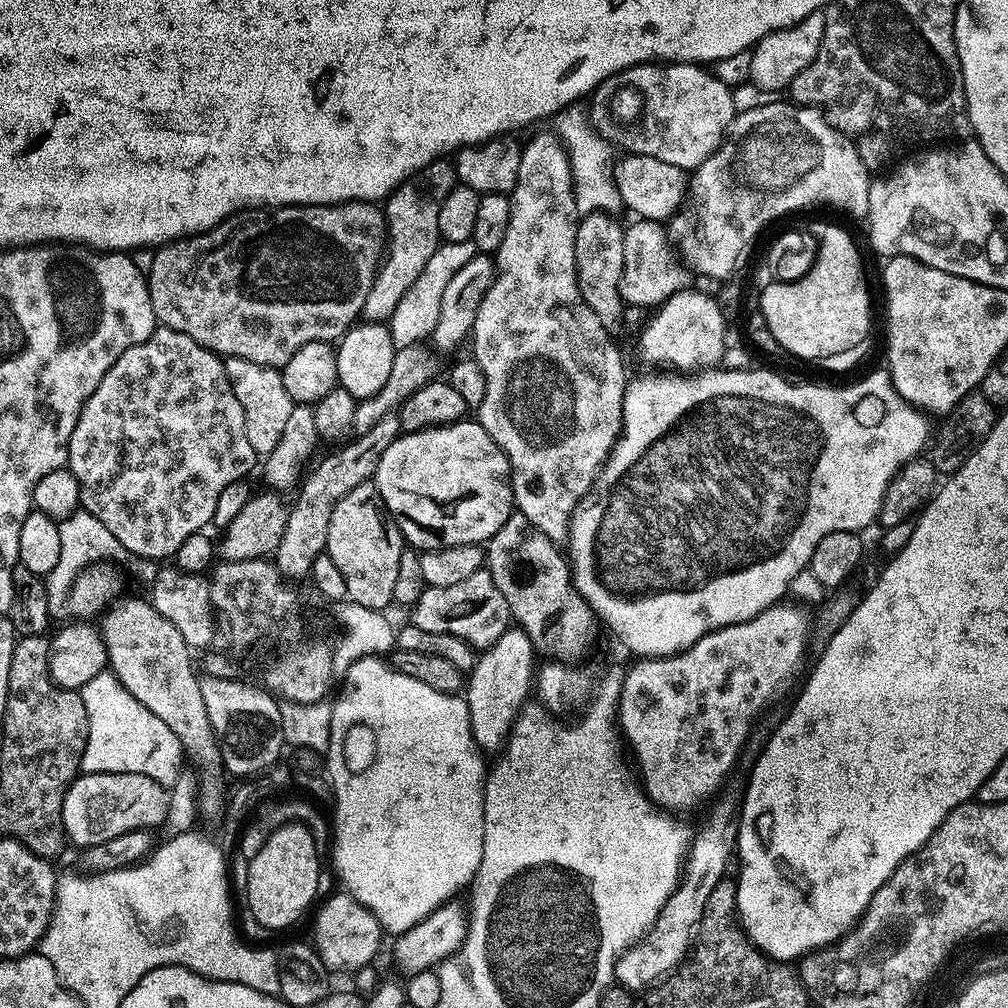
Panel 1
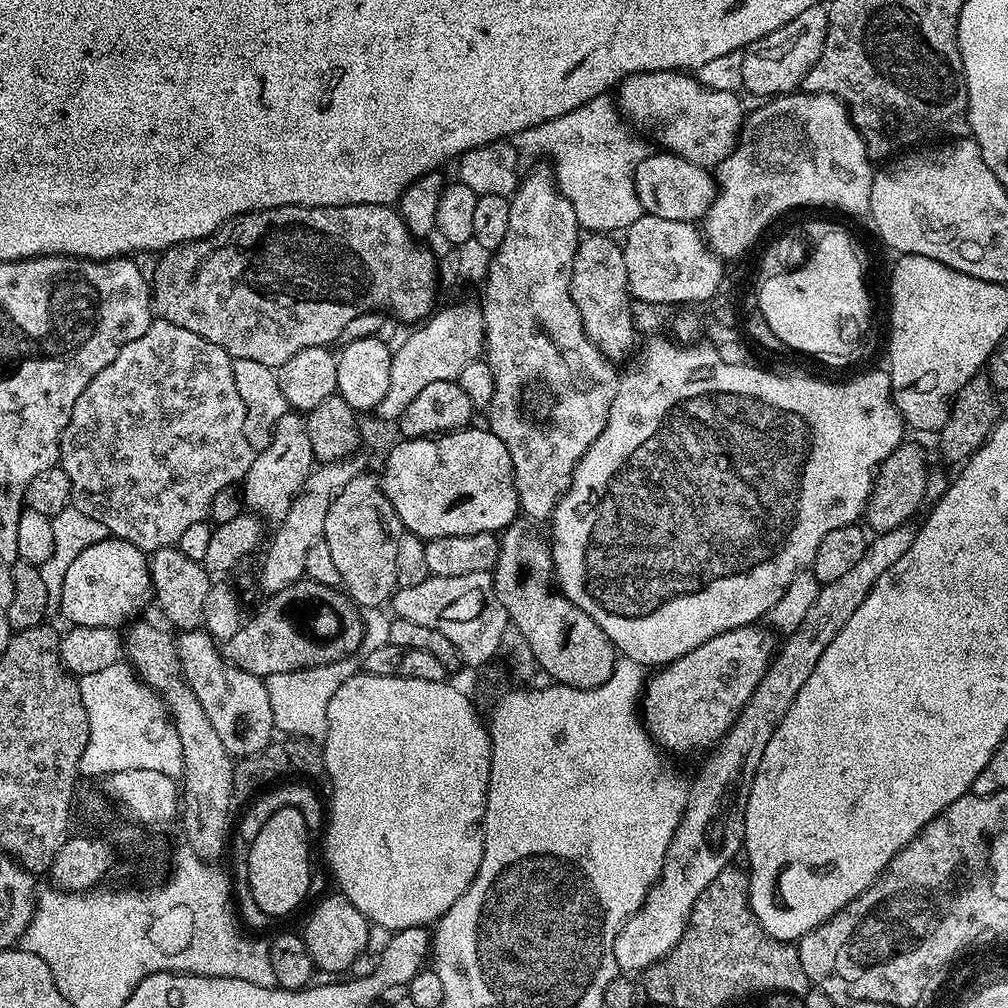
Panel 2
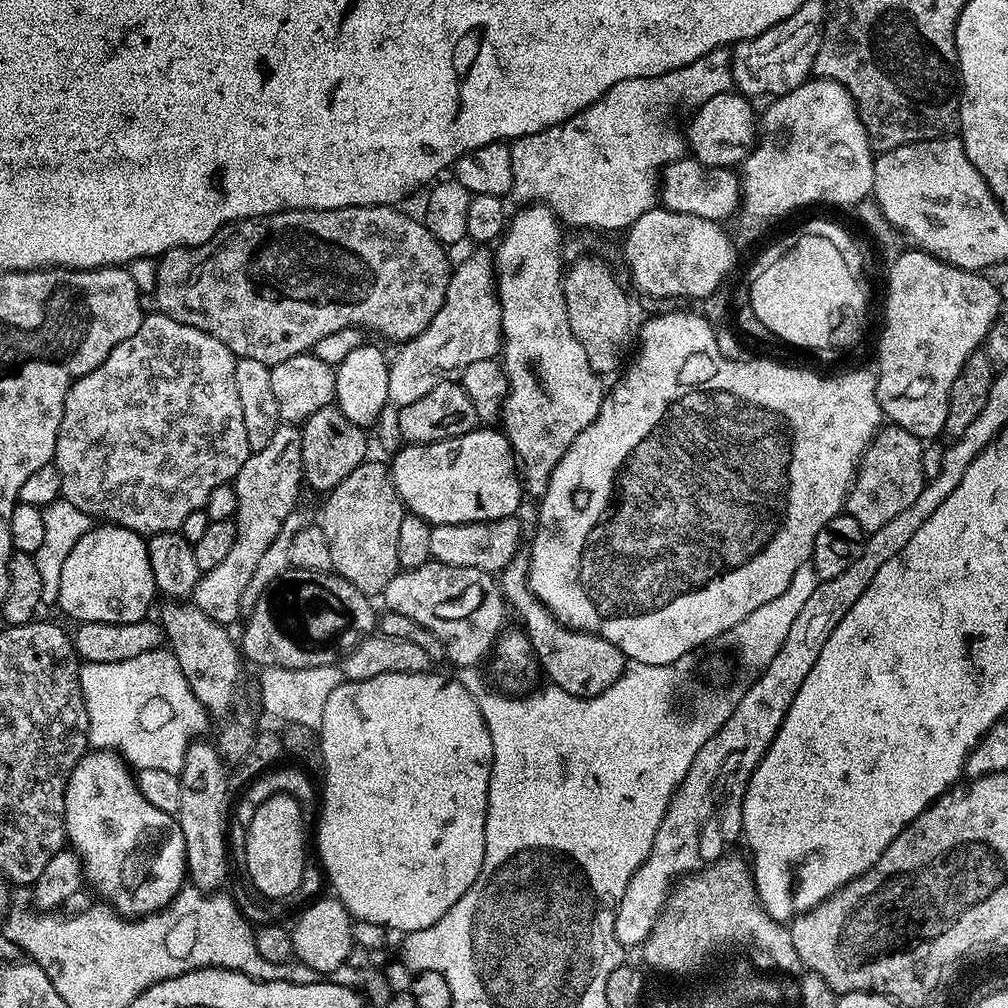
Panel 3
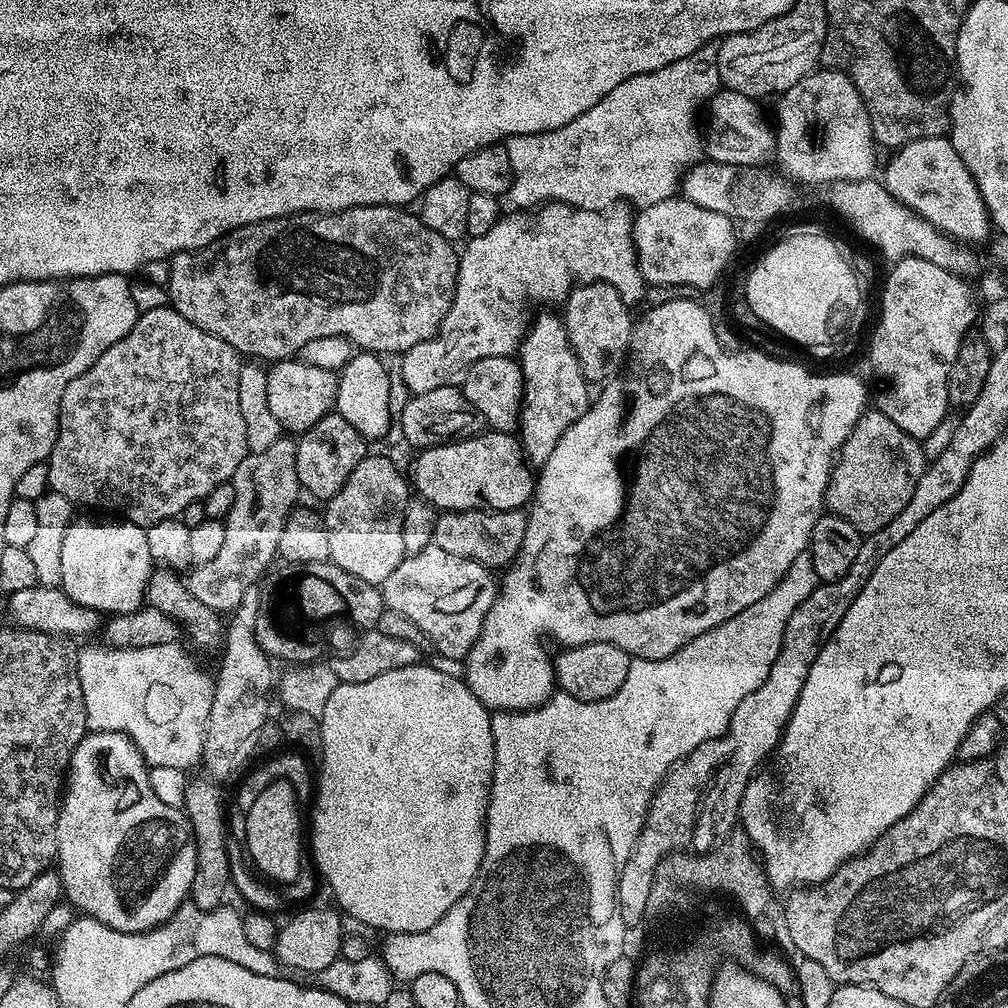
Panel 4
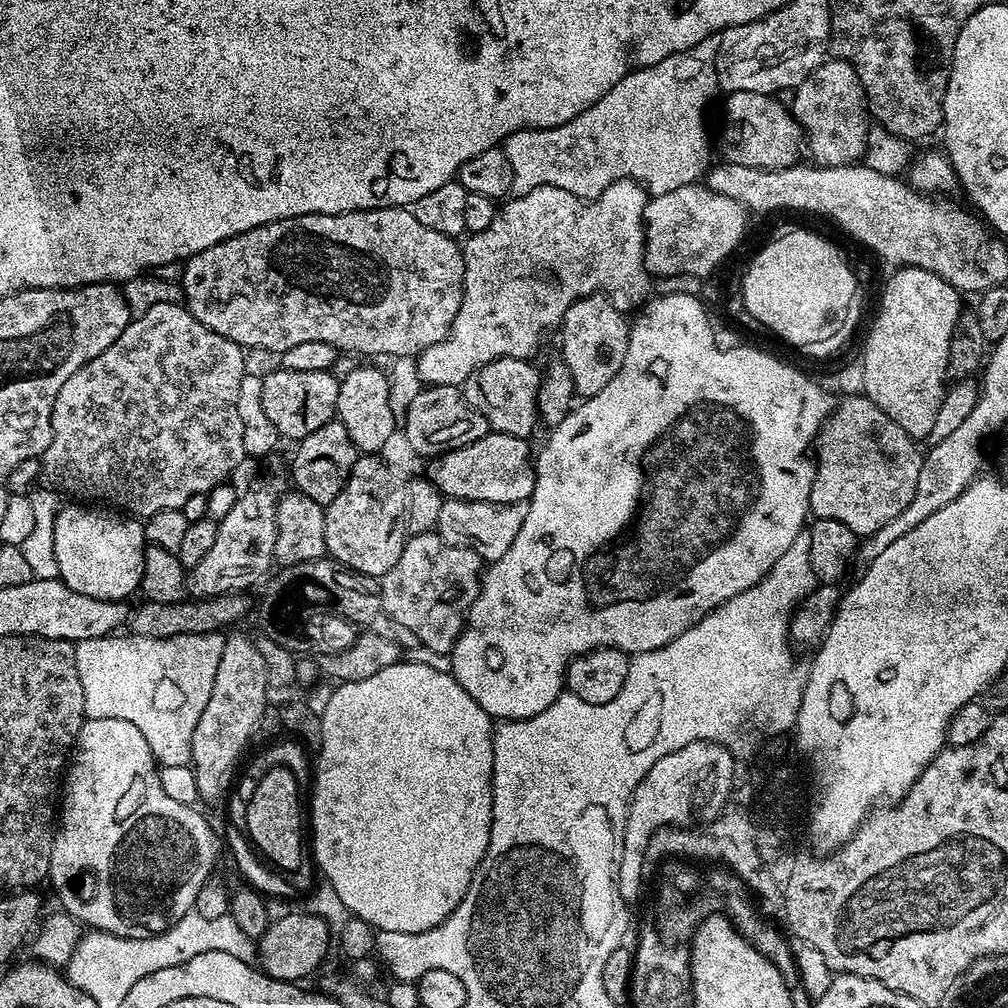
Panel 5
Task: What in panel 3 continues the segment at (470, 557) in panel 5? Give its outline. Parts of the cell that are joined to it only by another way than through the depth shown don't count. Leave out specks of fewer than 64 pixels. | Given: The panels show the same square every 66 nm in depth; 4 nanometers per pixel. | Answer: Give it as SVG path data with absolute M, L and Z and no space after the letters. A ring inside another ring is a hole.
M429 562L418 566L417 568L406 568L397 571L394 578L390 578L390 582L384 587L382 593L382 599L384 599L384 608L390 612L397 612L398 614L406 614L406 618L414 618L414 622L418 622L418 626L426 626L426 630L430 630L430 634L435 634L438 637L438 642L442 642L442 646L446 650L448 655L447 663L449 665L456 664L457 669L461 668L475 668L481 662L480 659L487 657L489 653L493 651L494 645L501 635L504 624L504 612L506 613L506 601L501 593L500 585L494 579L493 573L483 572L482 570L474 570L473 568L467 568L466 566L446 566L445 564L437 564L435 562Z

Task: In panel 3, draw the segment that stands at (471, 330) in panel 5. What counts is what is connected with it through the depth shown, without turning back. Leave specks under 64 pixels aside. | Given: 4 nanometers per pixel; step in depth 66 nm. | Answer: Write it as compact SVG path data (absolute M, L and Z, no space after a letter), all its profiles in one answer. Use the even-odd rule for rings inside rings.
M476 250L469 260L457 263L446 286L442 310L434 314L430 326L412 340L399 345L400 353L391 357L388 365L388 402L398 409L410 406L434 386L459 381L460 376L474 362L491 360L502 352L500 334L500 302L496 299L498 277L494 260L484 250Z

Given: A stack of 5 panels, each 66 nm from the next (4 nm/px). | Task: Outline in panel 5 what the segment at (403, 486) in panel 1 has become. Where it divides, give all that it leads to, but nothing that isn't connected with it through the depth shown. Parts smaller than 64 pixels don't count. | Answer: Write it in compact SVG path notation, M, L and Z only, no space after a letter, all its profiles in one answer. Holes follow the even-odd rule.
M489 430L478 442L435 457L430 479L445 498L513 504L532 498L536 481L534 448L522 436Z

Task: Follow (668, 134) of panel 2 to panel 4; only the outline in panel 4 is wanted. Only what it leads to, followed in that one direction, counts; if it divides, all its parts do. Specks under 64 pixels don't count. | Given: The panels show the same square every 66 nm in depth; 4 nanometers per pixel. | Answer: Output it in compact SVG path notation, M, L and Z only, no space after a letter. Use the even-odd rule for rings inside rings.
M721 90L708 101L706 105L706 116L708 112L708 132L703 133L704 146L707 159L723 164L746 164L749 166L760 166L765 163L764 159L773 155L776 147L776 134L773 125L764 117L764 112L759 108L757 101L746 94Z

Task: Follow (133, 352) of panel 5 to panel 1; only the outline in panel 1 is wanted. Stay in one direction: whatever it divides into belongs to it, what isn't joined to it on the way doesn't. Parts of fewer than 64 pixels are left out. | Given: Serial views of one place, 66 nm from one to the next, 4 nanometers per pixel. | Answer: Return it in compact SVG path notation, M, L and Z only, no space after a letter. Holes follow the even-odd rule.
M160 326L156 331L146 338L146 342L138 342L138 346L130 346L98 384L98 390L90 394L90 398L82 406L82 414L78 418L78 426L74 426L74 434L70 434L68 443L68 463L67 467L78 478L80 483L80 508L83 511L94 514L114 538L124 547L125 553L133 552L144 562L164 562L175 557L176 551L191 535L203 533L212 524L214 518L214 505L218 502L218 494L230 486L230 482L243 480L251 470L258 464L258 457L254 446L250 446L250 441L246 439L246 422L242 414L242 405L238 398L234 398L234 390L230 386L230 378L226 378L224 362L216 353L198 346L194 338L186 338L186 334L178 334L178 330Z

